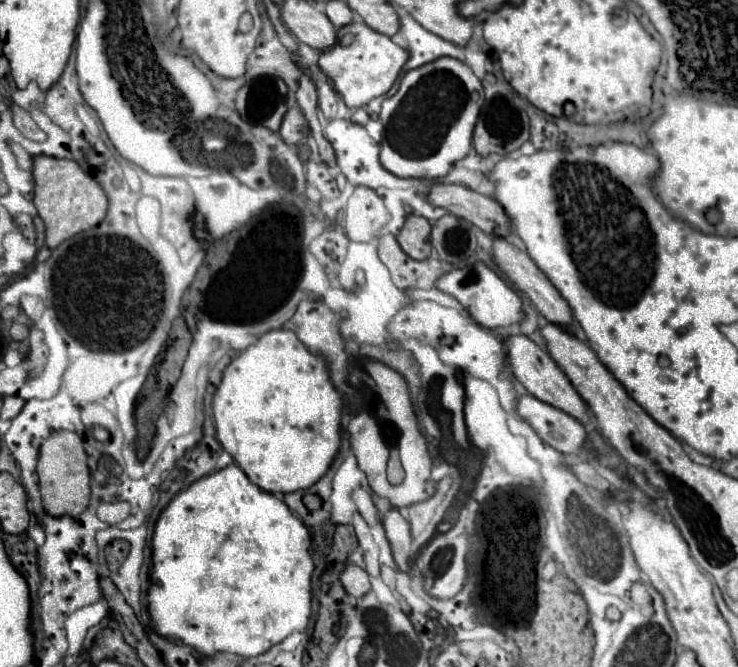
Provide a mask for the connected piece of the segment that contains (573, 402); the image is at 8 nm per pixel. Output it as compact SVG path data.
M514 335L504 339L506 349L508 349L508 367L514 373L514 377L528 389L530 395L534 395L536 399L572 415L574 419L588 423L588 407L584 403L584 399L578 395L578 391L572 387L570 379L564 375L564 371L558 367L558 363L544 351L540 349L532 339L528 339L526 335Z

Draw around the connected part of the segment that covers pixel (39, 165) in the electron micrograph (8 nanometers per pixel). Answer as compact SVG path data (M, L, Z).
M38 155L34 159L34 205L46 225L46 245L58 247L62 241L78 235L80 231L100 225L108 211L108 197L94 175L84 171L74 159L56 159Z

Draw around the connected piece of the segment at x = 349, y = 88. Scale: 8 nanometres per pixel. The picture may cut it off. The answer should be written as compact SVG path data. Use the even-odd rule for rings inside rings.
M362 21L346 25L338 31L336 47L320 53L320 67L326 69L338 93L342 93L348 107L364 107L374 97L382 97L390 91L394 81L398 79L404 63L408 61L408 51L396 45L390 37L374 31Z

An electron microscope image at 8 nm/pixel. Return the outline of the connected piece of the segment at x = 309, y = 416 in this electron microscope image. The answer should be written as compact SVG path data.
M276 329L276 331L268 331L264 333L254 345L250 345L246 351L240 353L240 357L236 357L224 371L222 383L218 385L216 393L214 393L214 421L216 421L216 439L222 443L222 447L234 457L234 461L238 463L238 467L248 475L248 479L258 485L260 489L268 491L268 493L292 493L292 491L302 491L312 487L312 483L316 483L330 467L330 463L334 461L334 457L338 455L340 449L340 421L342 421L342 407L344 407L344 397L342 393L332 385L330 381L330 373L326 369L326 359L322 355L310 353L304 343L300 343L300 339L296 337L294 331L288 329Z

